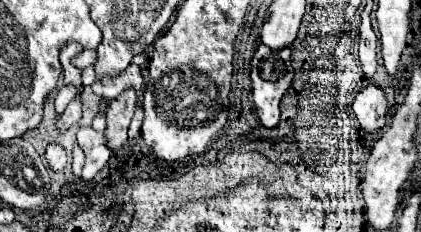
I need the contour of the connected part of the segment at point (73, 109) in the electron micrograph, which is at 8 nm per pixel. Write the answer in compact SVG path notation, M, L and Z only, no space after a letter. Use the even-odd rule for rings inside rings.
M78 96L76 100L72 100L72 102L68 104L68 108L64 110L64 114L58 118L58 122L56 122L58 132L66 132L70 126L78 124L80 116L82 116L82 100L80 100L80 96Z

